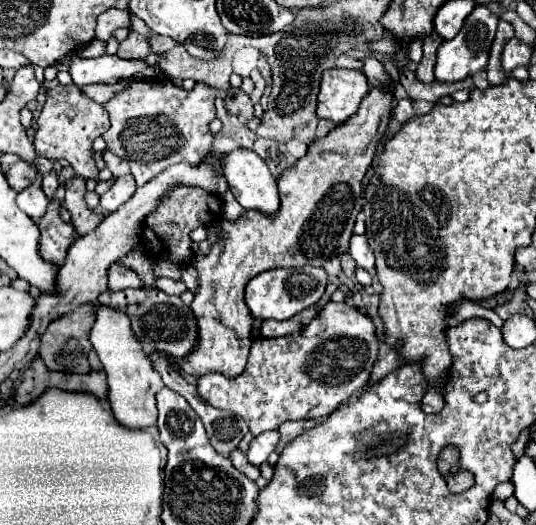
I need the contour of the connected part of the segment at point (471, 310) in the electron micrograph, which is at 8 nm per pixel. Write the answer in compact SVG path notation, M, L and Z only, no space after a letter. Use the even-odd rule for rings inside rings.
M461 302L457 304L457 312L453 312L453 322L463 322L463 320L469 320L469 318L483 318L491 324L495 324L497 328L503 326L503 320L497 316L495 310L489 310L485 308L483 304L477 304L477 302Z

